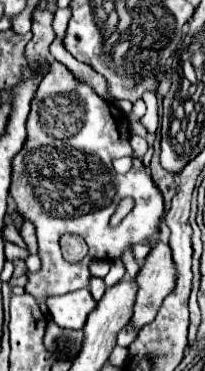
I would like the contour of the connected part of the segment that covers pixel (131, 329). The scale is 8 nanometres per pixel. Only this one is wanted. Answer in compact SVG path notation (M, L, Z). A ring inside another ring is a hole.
M128 323L121 332L119 332L119 337L117 338L117 344L124 348L128 348L130 344L136 339L139 329Z

